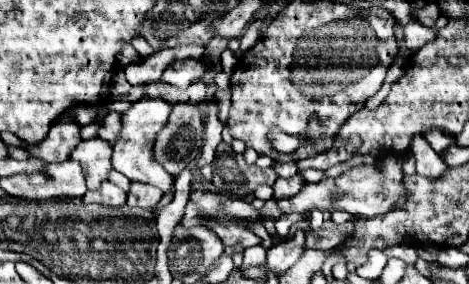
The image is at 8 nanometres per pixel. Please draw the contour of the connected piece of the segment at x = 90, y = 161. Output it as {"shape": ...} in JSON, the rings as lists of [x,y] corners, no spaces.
{"shape":[[[88,139],[72,151],[70,159],[80,161],[82,171],[86,175],[88,189],[98,189],[104,179],[108,179],[108,173],[112,171],[112,145],[104,139]]]}

